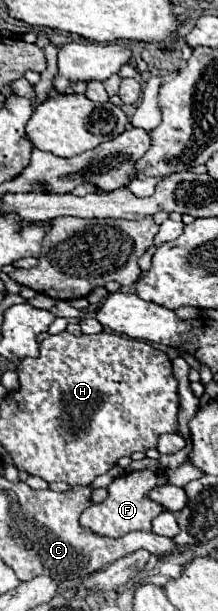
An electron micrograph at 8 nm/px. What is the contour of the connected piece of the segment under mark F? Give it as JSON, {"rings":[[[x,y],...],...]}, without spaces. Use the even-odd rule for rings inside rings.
{"rings":[[[142,469],[142,471],[132,471],[122,477],[116,477],[108,485],[108,497],[102,503],[94,503],[84,509],[84,513],[80,515],[80,525],[92,533],[98,533],[102,537],[112,537],[112,539],[118,539],[130,531],[150,531],[152,529],[150,521],[158,513],[168,509],[164,505],[158,505],[156,501],[150,501],[146,495],[148,491],[166,483],[168,479],[162,469]]]}

